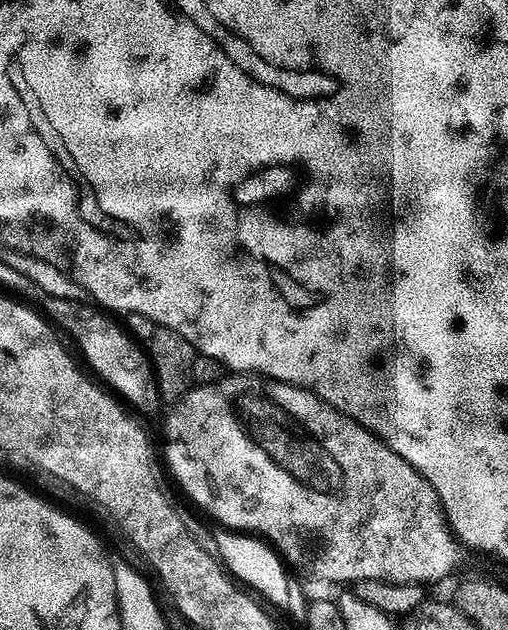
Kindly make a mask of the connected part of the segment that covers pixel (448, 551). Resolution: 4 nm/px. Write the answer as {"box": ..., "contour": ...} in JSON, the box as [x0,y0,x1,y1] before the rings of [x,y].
{"box":[166,374,463,586],"contour":[[[226,374],[215,384],[199,384],[191,387],[170,412],[166,420],[166,460],[178,479],[178,484],[207,512],[219,520],[219,525],[239,533],[257,534],[276,549],[291,569],[299,568],[318,580],[331,580],[338,586],[353,585],[355,580],[387,580],[393,584],[420,584],[429,586],[433,580],[442,580],[458,568],[462,560],[463,545],[450,530],[442,503],[436,490],[407,460],[393,452],[378,436],[372,435],[364,426],[348,418],[340,410],[324,402],[315,392],[271,380],[261,374]]]}

